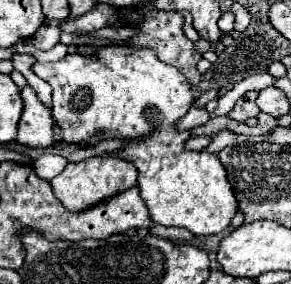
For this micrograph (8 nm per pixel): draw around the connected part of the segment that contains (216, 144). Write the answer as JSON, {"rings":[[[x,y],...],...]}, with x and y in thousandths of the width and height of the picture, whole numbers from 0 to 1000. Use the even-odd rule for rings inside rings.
{"rings":[[[770,454],[735,479],[735,489],[704,528],[729,542],[749,542],[753,532],[770,525],[777,514],[849,500],[921,500],[921,486],[914,479],[845,479],[835,472],[821,475],[790,458]]]}

